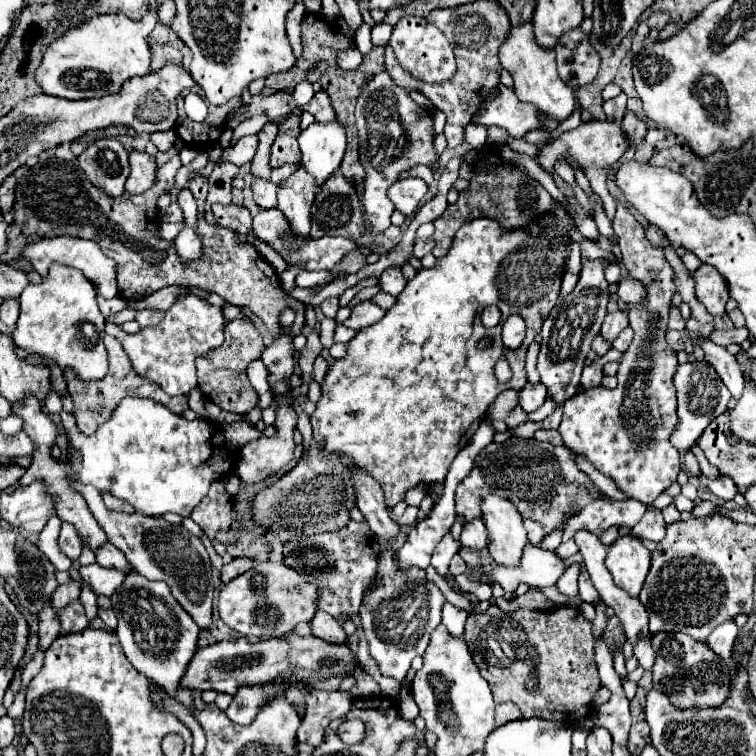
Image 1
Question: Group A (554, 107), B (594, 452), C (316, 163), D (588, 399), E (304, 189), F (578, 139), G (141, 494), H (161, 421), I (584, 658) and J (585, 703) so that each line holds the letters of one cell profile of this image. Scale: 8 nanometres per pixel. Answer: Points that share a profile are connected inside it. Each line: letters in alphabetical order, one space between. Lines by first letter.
A
B D
C
E
F
G H
I J

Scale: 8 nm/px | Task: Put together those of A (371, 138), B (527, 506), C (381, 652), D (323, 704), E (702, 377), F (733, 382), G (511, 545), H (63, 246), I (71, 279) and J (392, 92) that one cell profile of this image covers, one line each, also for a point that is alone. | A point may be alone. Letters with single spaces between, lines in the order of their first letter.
A J
B
C
D
E
F
G
H
I

